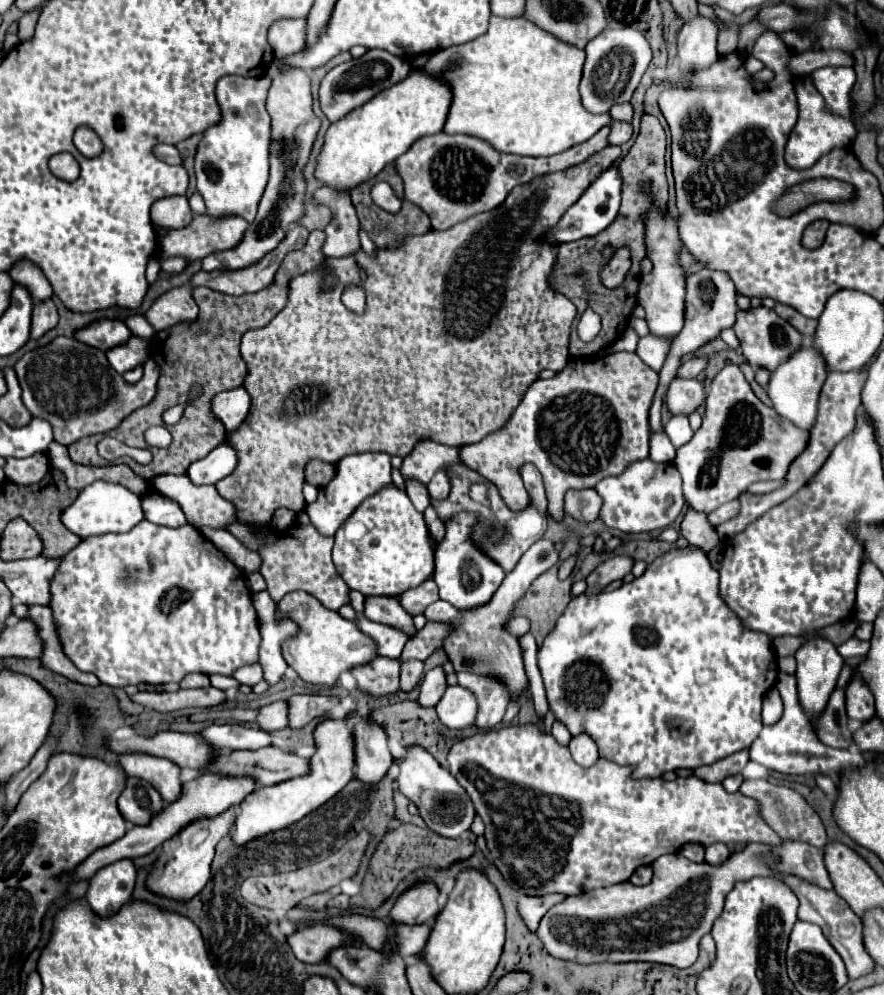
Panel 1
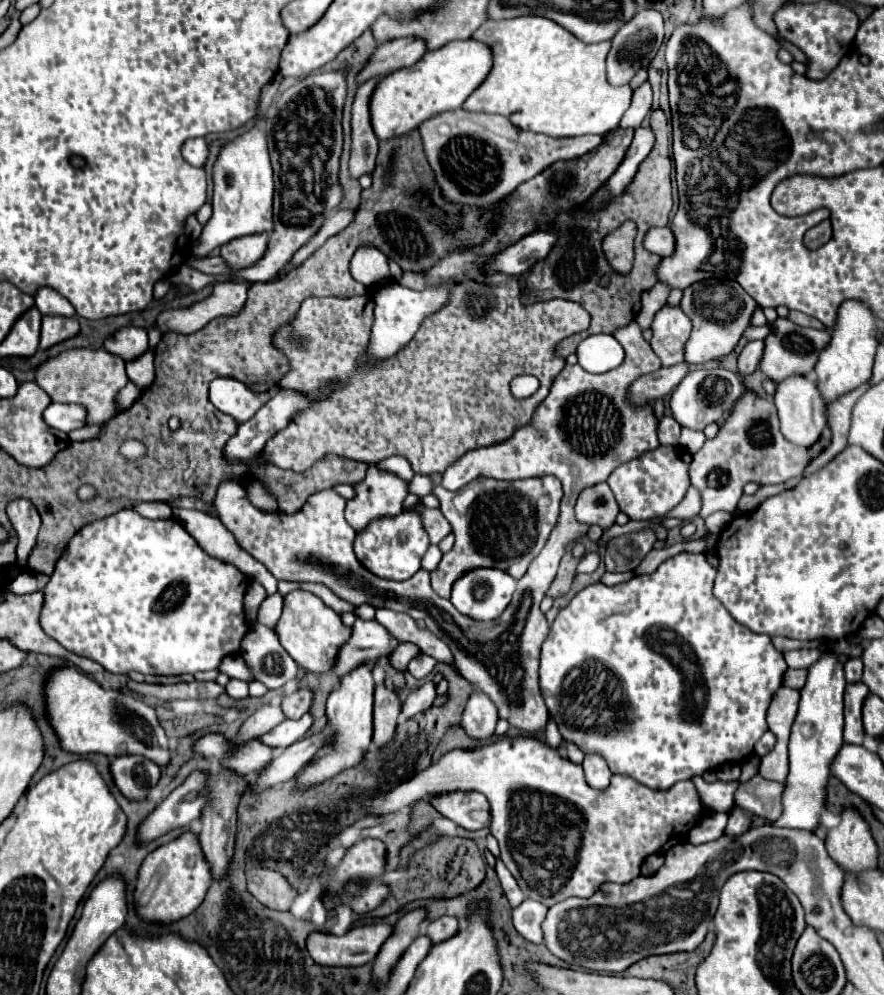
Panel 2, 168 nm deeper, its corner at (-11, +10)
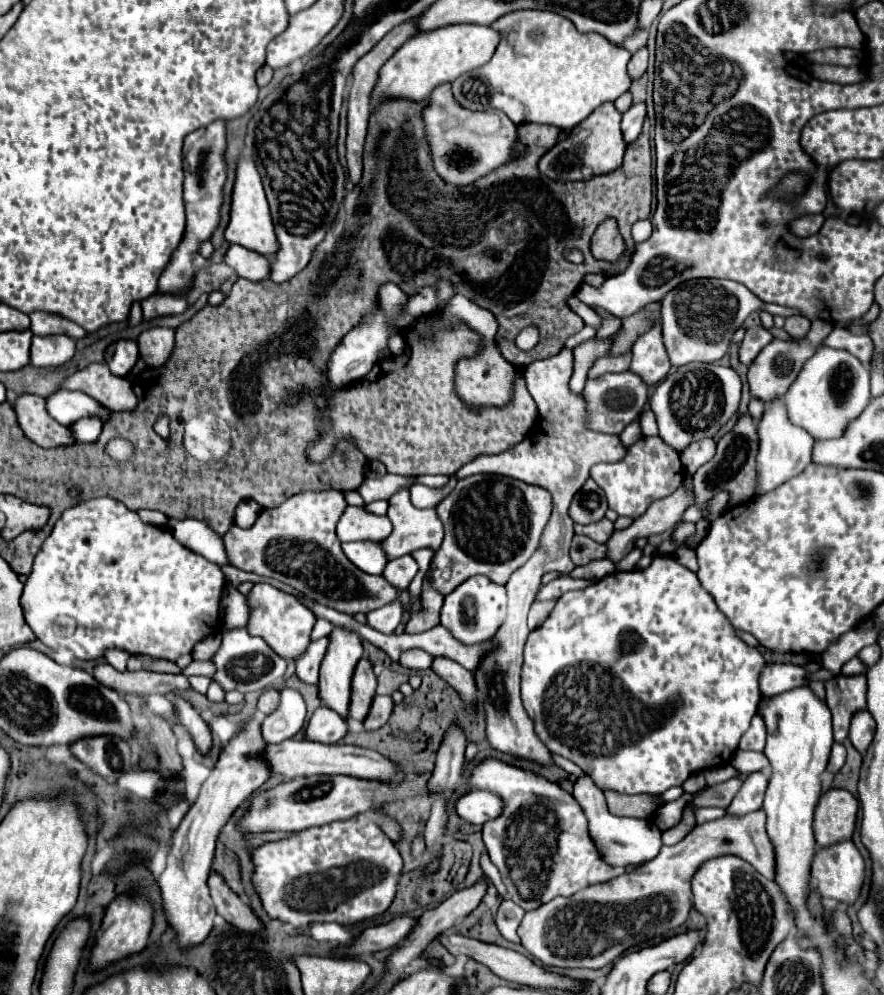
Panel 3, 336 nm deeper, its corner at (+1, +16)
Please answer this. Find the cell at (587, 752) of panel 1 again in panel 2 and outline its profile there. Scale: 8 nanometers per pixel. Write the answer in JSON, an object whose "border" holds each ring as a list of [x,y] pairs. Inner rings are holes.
{"border":[[[585,754],[583,770],[585,770],[589,786],[593,786],[593,788],[607,788],[609,786],[611,770],[609,770],[607,762],[603,762],[603,758],[599,758],[599,754]]]}

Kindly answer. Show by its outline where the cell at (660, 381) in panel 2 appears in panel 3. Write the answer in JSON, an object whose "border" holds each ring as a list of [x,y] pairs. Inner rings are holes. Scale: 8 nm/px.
{"border":[[[621,372],[621,374],[603,374],[599,378],[589,378],[585,388],[583,388],[583,398],[585,398],[585,410],[587,410],[587,428],[593,432],[603,432],[603,434],[621,434],[627,424],[631,424],[643,410],[647,402],[647,384],[639,380],[637,374],[633,372]]]}

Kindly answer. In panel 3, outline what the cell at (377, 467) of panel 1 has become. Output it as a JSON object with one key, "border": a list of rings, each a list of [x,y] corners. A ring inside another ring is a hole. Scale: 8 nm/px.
{"border":[[[347,506],[339,524],[337,536],[341,542],[357,542],[357,540],[375,540],[383,542],[391,534],[391,522],[387,516],[375,516],[365,512],[365,508]]]}

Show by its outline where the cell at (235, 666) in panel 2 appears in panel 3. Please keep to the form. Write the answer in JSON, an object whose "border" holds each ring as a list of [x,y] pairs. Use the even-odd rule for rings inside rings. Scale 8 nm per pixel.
{"border":[[[191,662],[187,668],[181,670],[183,676],[213,676],[213,664],[207,662]]]}

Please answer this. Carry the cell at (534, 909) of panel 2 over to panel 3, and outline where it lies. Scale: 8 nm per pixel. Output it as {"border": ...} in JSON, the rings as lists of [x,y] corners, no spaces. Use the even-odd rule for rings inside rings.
{"border":[[[503,900],[503,902],[501,902],[495,922],[497,922],[497,928],[499,928],[499,932],[503,934],[505,940],[515,942],[515,944],[519,942],[517,928],[519,928],[523,916],[525,916],[525,910],[519,908],[517,904],[513,904],[511,900]]]}

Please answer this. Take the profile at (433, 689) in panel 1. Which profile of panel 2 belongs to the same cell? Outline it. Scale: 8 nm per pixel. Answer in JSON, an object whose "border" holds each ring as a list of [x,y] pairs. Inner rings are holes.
{"border":[[[425,682],[419,690],[415,690],[415,692],[411,692],[407,696],[407,700],[405,700],[405,714],[411,718],[411,716],[415,716],[419,712],[425,712],[427,708],[433,706],[435,698],[437,698],[435,682]]]}

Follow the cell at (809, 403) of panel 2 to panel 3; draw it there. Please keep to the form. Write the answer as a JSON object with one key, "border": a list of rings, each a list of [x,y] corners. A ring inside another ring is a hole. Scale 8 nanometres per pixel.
{"border":[[[775,400],[773,404],[767,404],[767,410],[757,426],[759,432],[759,452],[757,452],[757,486],[755,494],[767,494],[767,490],[775,490],[779,484],[791,480],[793,476],[801,474],[807,464],[811,464],[811,450],[813,450],[813,438],[803,430],[793,426],[787,420],[785,406],[781,400]]]}

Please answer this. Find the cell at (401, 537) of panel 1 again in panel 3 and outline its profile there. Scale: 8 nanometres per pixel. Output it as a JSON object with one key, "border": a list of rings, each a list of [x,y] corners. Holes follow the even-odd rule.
{"border":[[[347,542],[343,544],[345,556],[367,574],[381,574],[387,558],[379,542]]]}

